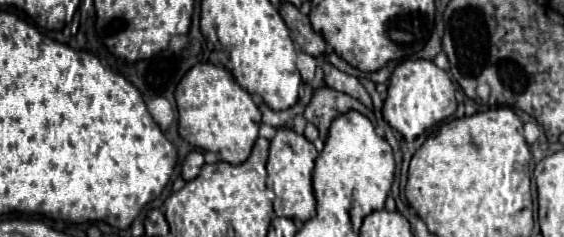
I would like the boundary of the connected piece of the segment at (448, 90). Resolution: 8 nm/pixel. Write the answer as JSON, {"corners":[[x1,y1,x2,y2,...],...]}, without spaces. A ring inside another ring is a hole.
{"corners":[[427,59,403,61,391,73,389,91,383,105,383,117,393,129,397,129,405,137,405,141,415,141,423,131,451,117,455,109,457,109,455,87,449,75,443,69,439,69,433,61]]}

